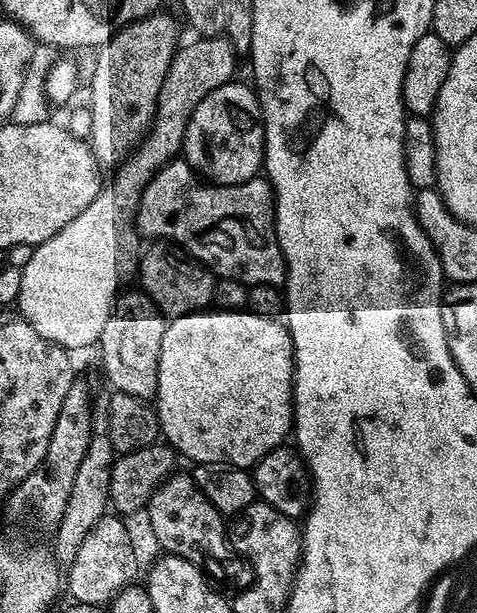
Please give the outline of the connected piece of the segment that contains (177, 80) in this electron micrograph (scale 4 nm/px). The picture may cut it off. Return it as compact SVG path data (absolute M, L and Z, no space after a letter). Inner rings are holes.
M195 37L192 43L184 42L176 50L173 61L169 65L169 73L165 73L165 81L161 85L159 100L155 106L155 118L147 128L147 134L139 140L134 151L114 168L115 176L103 186L93 197L89 209L77 215L65 229L61 229L49 241L38 244L30 252L27 263L22 264L21 293L17 300L18 314L45 341L56 343L58 347L74 349L74 347L95 347L99 342L101 333L105 329L105 321L109 321L111 309L115 300L121 294L123 282L136 274L141 258L139 247L140 232L137 230L135 215L139 211L139 202L149 181L167 163L172 162L183 150L185 129L189 125L189 117L193 117L193 109L209 97L213 89L232 82L235 71L237 52L227 37L202 38Z

